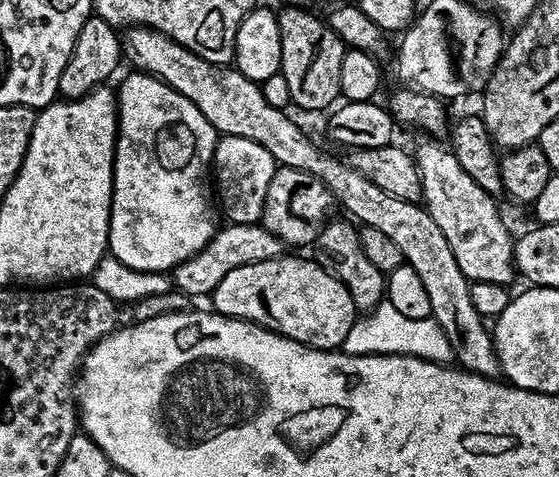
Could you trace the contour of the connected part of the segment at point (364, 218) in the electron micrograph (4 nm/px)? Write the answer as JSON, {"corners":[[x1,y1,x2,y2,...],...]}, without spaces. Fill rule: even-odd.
{"corners":[[133,25,124,28,121,40,122,56,125,58,126,64,131,64,132,70,160,77,166,85,173,87,173,91,185,95,185,99,189,99,193,103,193,107,197,107,197,111,201,111,201,115,205,115,205,119,209,119,216,134,241,135,241,139,253,139,253,143,261,143,261,147,265,147,265,151,269,151,269,155,273,155,273,159,280,166,293,167,306,173,312,173,326,189,330,189,332,198,338,204,340,201,352,213,350,216,356,222,369,227,377,227,377,231,389,235,389,239,393,239,393,243,397,243,397,247,401,247,404,262,411,265,413,271,417,271,417,275,421,275,421,283,425,283,425,292,429,295,431,318,439,324,441,331,445,331,445,339,449,339,449,347,454,360,468,373,476,373,492,379,500,376,499,356,495,350,492,334,489,332,488,326,487,329,483,326,486,325,485,319,477,311,477,307,473,307,471,282,463,274,461,267,457,267,457,259,453,259,453,247,449,247,449,239,445,239,441,227,437,227,437,223,433,223,433,219,422,204,414,201,402,201,389,195,389,191,381,191,381,187,377,187,377,183,365,179,365,175,361,175,356,169,351,168,346,160,338,161,337,158,322,153,303,134,302,127,293,118,286,117,288,114,284,110,273,107,269,103,269,99,265,99,260,82,245,79,245,75,241,75,239,69,231,65,209,63,205,59,201,59,201,55,181,47,181,43,177,43,172,37,167,37,161,31,151,29,147,25]]}

